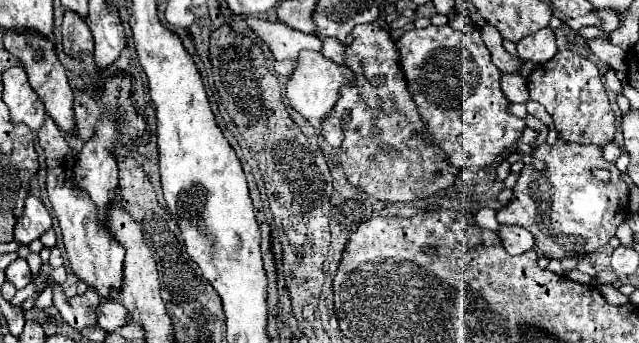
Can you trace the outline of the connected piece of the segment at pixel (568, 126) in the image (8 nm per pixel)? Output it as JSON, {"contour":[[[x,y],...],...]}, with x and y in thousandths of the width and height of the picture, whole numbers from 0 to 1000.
{"contour":[[[873,149],[861,178],[842,190],[826,224],[829,289],[848,300],[864,335],[873,405],[886,417],[948,423],[964,388],[964,335],[942,248],[936,195],[898,149]]]}

